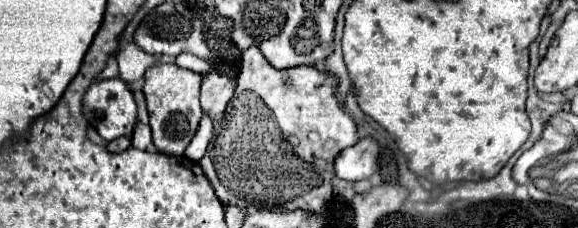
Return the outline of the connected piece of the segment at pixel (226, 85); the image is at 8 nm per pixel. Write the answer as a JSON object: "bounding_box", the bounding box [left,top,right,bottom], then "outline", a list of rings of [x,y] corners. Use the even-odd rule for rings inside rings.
{"bounding_box":[201,73,235,119],"outline":[[[207,73],[201,83],[201,107],[211,119],[221,119],[225,113],[225,107],[235,91],[235,77],[223,75],[223,73]]]}

